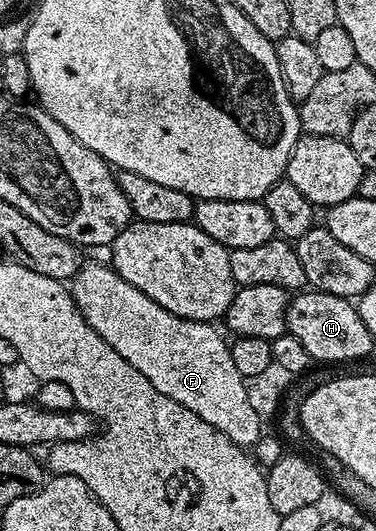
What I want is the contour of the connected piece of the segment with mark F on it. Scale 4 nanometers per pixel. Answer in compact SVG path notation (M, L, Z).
M88 261L72 279L71 289L75 304L82 312L88 325L108 342L109 346L120 354L135 370L143 374L155 389L166 397L173 398L179 405L185 406L208 422L226 437L246 448L253 448L263 435L265 424L260 420L249 396L247 396L245 377L233 363L228 341L214 329L208 321L181 318L171 311L158 306L157 302L145 295L135 286L125 282L115 269L106 263Z

